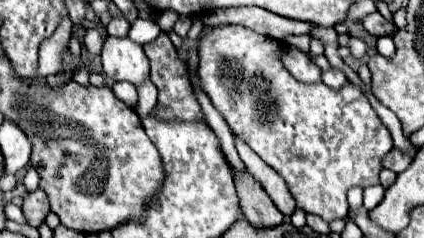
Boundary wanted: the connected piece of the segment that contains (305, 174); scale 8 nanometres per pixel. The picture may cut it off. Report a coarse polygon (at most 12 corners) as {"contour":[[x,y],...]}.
{"contour":[[209,28],[205,94],[301,210],[347,218],[393,140],[357,86]]}

